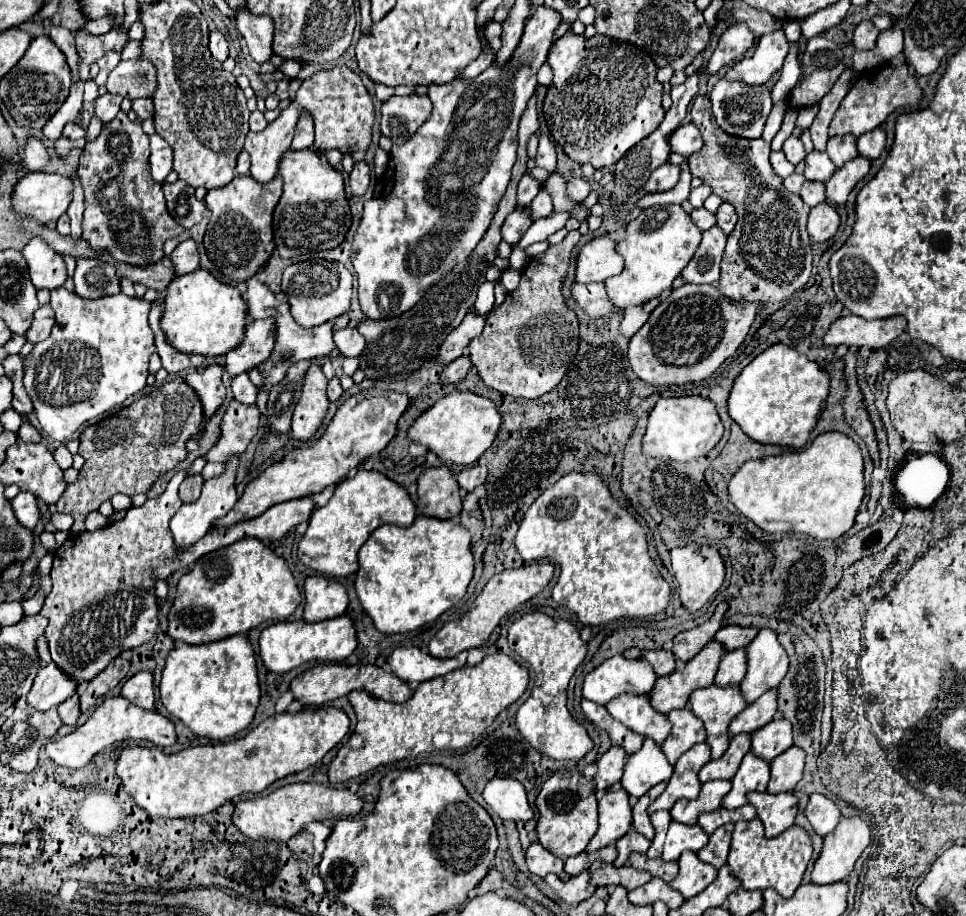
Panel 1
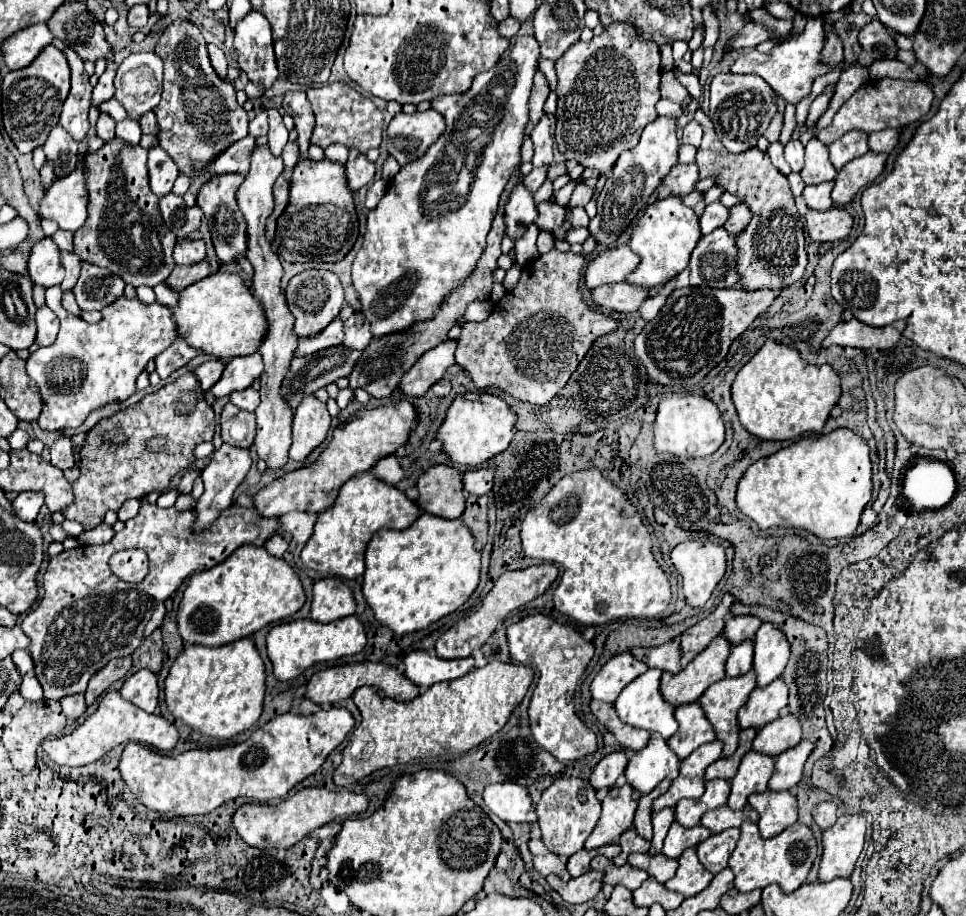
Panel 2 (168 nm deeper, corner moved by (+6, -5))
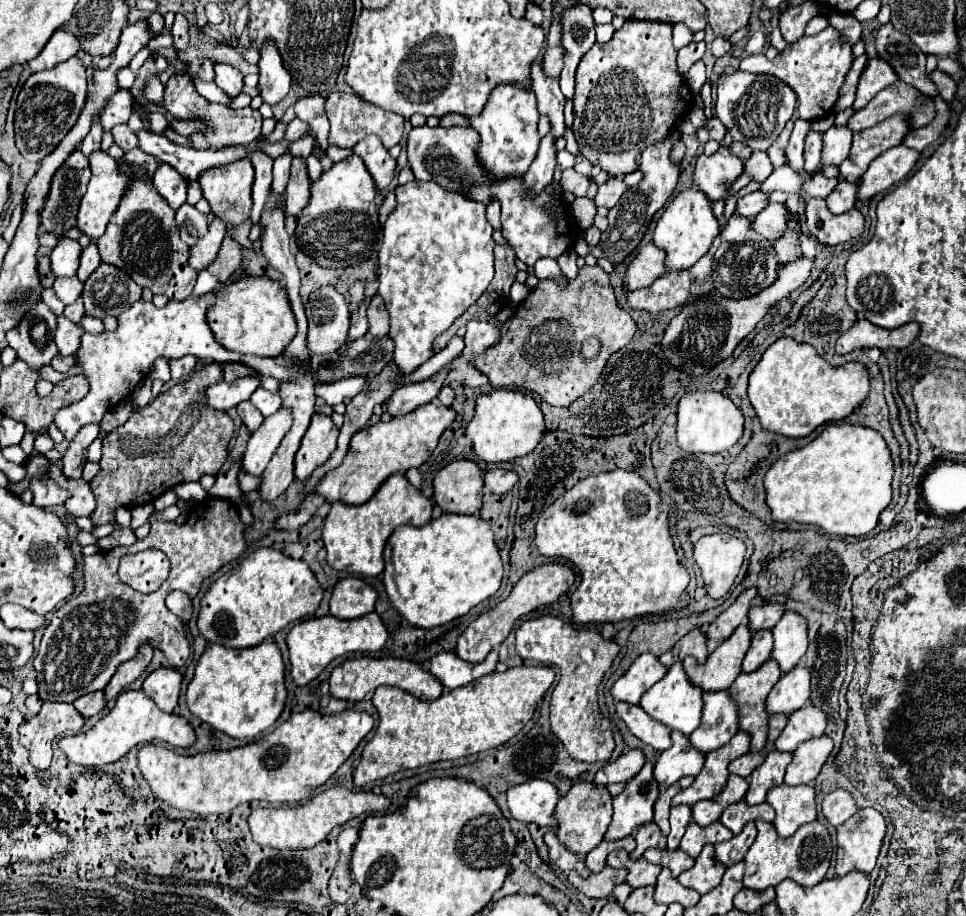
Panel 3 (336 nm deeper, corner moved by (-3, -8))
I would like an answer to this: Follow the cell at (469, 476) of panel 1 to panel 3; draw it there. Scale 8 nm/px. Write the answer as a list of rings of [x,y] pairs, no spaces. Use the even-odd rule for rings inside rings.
[[[489,469],[483,477],[483,483],[485,483],[487,491],[491,491],[491,493],[511,491],[515,481],[517,481],[515,471],[507,471],[507,469]]]

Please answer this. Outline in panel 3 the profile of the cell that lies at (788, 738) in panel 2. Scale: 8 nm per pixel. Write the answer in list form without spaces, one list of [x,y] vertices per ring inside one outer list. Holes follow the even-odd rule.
[[[807,703],[803,709],[797,709],[789,715],[787,727],[775,741],[777,751],[789,751],[793,753],[799,743],[823,735],[827,727],[827,717],[821,709],[815,709],[811,703]]]

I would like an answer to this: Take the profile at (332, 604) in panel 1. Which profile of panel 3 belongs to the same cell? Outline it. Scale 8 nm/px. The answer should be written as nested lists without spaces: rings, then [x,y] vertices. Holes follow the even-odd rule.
[[[343,577],[335,587],[329,601],[329,615],[337,619],[357,619],[373,611],[377,593],[357,577]]]

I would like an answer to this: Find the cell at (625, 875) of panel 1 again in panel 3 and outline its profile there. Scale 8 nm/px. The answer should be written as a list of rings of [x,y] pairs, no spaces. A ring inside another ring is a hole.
[[[629,859],[629,861],[621,863],[621,865],[625,865],[625,867],[629,869],[627,883],[629,883],[633,889],[645,887],[645,885],[655,885],[657,875],[659,875],[659,871],[661,871],[659,865],[653,865],[653,863],[649,863],[649,861],[645,861],[645,859],[637,859],[637,861],[631,861],[631,859]]]

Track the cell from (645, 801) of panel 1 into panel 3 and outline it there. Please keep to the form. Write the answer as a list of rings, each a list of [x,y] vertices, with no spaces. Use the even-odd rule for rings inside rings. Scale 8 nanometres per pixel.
[[[679,783],[663,789],[657,797],[657,803],[655,803],[655,817],[653,817],[653,823],[661,829],[663,835],[669,833],[669,803],[671,803],[671,797],[677,795],[681,791]]]

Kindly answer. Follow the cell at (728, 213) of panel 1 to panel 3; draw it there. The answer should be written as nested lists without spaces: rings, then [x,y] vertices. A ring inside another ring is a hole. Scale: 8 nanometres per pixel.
[[[773,203],[767,205],[763,211],[759,211],[751,223],[751,229],[755,233],[759,233],[763,239],[775,239],[779,237],[779,233],[785,229],[785,221],[787,217],[791,217],[793,213],[785,207],[785,203]]]

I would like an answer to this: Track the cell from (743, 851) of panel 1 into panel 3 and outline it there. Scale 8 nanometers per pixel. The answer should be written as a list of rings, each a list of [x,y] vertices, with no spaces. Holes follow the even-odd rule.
[[[757,819],[757,837],[745,855],[745,877],[743,885],[753,891],[763,891],[775,887],[785,879],[793,879],[803,887],[813,887],[825,879],[825,873],[831,863],[831,839],[827,829],[821,829],[821,823],[813,821],[797,829],[791,837],[783,839],[775,833],[773,823]]]

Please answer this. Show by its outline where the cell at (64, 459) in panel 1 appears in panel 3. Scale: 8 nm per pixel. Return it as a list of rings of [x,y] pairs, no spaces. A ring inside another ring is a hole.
[[[85,425],[75,439],[69,443],[61,463],[63,463],[63,473],[71,479],[79,479],[83,465],[87,461],[87,447],[93,443],[93,439],[99,437],[99,425]]]

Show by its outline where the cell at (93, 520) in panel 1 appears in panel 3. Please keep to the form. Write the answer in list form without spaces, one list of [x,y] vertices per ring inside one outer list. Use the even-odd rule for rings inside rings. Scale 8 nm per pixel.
[[[117,527],[111,535],[99,539],[97,547],[99,549],[111,549],[111,547],[117,547],[117,545],[133,545],[135,541],[137,539],[135,539],[133,529],[121,529],[121,527]]]

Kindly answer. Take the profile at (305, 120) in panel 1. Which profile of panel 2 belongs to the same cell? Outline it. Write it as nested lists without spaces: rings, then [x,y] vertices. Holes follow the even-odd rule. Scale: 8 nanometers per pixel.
[[[292,90],[284,94],[284,112],[294,118],[296,130],[298,130],[298,144],[300,144],[300,154],[306,158],[308,146],[310,146],[310,136],[314,130],[314,114],[310,108],[310,102],[306,98],[306,92]]]

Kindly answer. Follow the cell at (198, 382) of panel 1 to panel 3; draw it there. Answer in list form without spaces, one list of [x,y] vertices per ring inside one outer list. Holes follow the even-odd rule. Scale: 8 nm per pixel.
[[[225,363],[223,365],[223,379],[225,381],[233,381],[233,379],[243,377],[247,373],[253,373],[253,369],[247,367],[245,363]]]

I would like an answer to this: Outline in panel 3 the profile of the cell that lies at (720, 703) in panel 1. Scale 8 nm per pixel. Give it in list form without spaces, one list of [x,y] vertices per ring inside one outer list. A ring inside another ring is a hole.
[[[773,659],[763,663],[753,673],[741,673],[729,687],[729,697],[739,707],[739,731],[751,735],[751,753],[761,751],[767,739],[767,713],[765,697],[779,681],[779,665]]]

